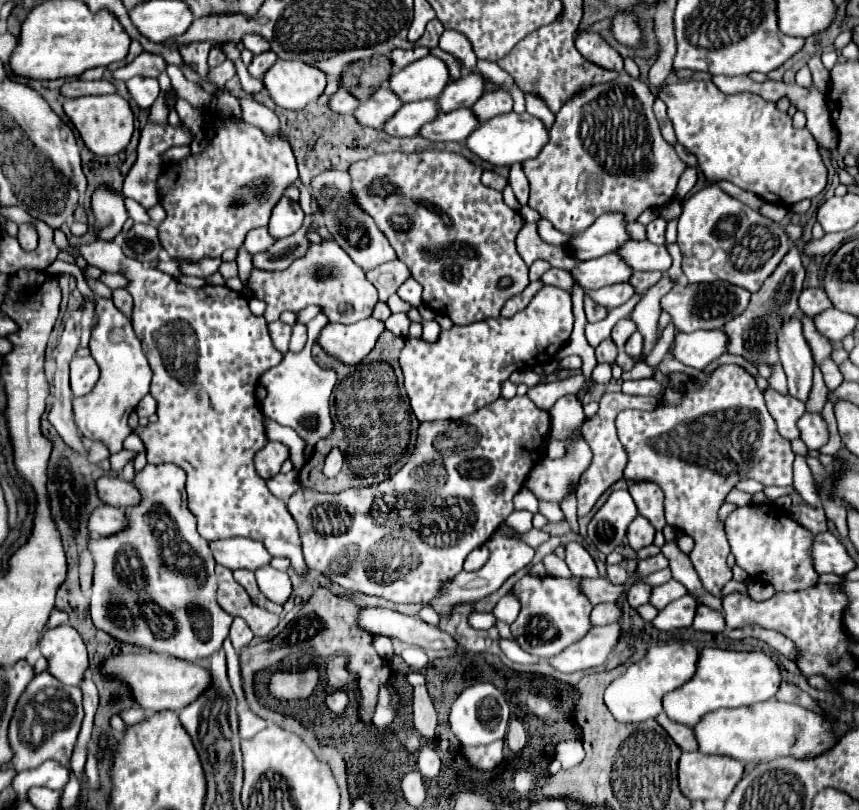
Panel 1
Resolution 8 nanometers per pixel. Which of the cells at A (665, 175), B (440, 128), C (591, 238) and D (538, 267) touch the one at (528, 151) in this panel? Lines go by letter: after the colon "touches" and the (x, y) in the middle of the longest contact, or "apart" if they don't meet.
A: touches (540, 150)
B: touches (471, 132)
C: apart
D: apart

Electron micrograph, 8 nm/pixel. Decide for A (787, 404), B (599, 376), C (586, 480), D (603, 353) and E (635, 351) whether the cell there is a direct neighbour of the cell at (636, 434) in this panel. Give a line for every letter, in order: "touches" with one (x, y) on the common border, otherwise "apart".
A: touches (774, 419)
B: apart
C: touches (617, 433)
D: apart
E: apart

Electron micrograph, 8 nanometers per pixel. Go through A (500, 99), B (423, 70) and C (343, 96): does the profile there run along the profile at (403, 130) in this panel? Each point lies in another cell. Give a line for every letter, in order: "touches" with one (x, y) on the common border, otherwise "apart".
A: apart
B: touches (419, 100)
C: apart

